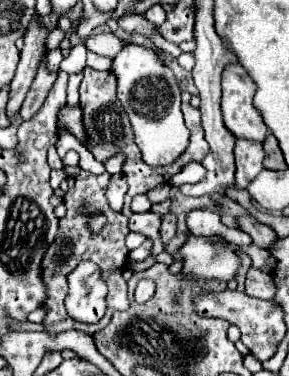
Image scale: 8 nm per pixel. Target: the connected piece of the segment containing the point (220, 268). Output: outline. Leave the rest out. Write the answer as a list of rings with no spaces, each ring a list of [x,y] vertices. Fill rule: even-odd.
[[[187,236],[187,244],[179,250],[183,258],[183,274],[191,272],[195,276],[231,280],[237,274],[239,258],[225,246],[219,246],[223,238],[219,236]]]

